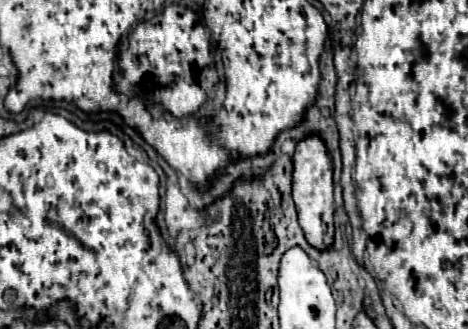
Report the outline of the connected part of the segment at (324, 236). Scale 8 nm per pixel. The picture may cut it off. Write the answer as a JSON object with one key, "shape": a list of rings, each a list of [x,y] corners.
{"shape":[[[310,136],[298,142],[294,152],[294,184],[292,194],[298,210],[298,222],[306,240],[316,250],[328,250],[334,244],[334,202],[332,202],[332,162],[326,146],[318,136]]]}

